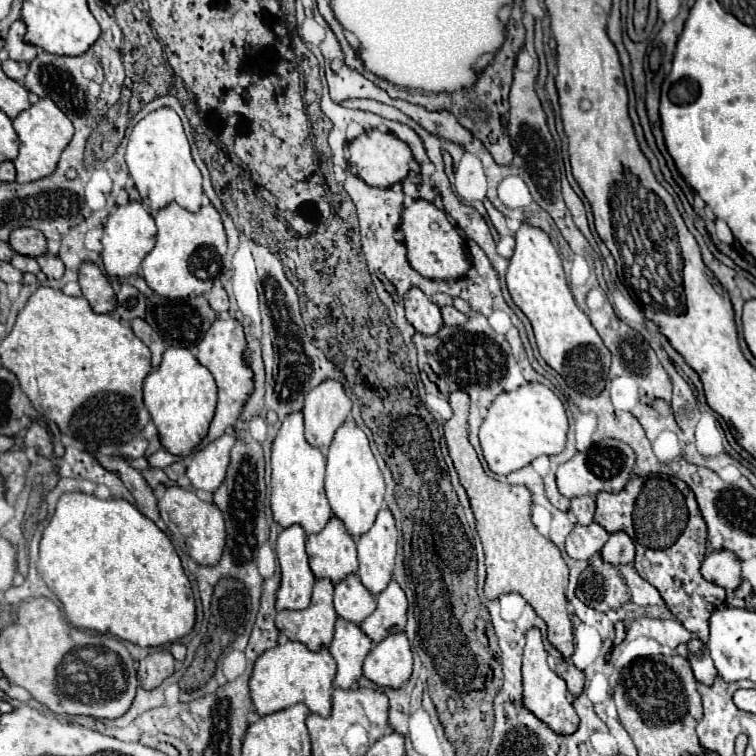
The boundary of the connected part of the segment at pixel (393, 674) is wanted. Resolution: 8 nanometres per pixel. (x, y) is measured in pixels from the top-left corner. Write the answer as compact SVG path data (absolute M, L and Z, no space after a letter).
M389 634L383 642L375 644L373 650L369 652L369 656L365 658L365 664L363 664L363 676L367 680L371 680L377 688L401 688L409 676L411 676L411 666L413 666L413 658L411 658L411 648L409 648L409 642L407 642L407 636L405 634Z

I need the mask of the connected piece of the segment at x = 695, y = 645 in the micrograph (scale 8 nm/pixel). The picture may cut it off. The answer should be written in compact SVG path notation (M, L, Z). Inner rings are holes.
M699 638L689 640L687 646L689 646L689 664L691 664L691 668L693 668L695 678L697 678L701 684L711 686L713 680L717 678L717 670L715 670L715 666L713 666L713 660L711 660L711 656L709 656L707 646L705 646Z

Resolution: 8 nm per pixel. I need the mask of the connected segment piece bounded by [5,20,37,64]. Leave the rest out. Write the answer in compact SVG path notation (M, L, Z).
M17 20L7 38L5 38L5 50L9 52L9 58L11 60L17 60L17 62L33 62L33 58L37 56L37 48L35 46L29 46L23 42L23 36L25 36L25 22L23 20Z

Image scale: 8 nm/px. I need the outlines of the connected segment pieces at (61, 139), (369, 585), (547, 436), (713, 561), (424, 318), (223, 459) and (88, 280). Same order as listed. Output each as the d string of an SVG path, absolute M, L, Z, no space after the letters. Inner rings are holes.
M39 98L29 110L21 112L13 120L13 128L19 136L19 156L13 162L17 168L17 182L35 182L53 174L61 152L73 138L71 120L53 104L51 98Z
M381 510L373 528L357 540L359 578L363 586L373 594L381 594L391 582L395 552L397 552L397 528L389 510Z
M527 382L515 392L499 394L489 406L489 412L479 428L483 458L489 470L495 474L515 472L541 454L559 454L565 448L565 436L567 416L563 402L539 382Z
M717 550L703 560L701 574L707 582L713 582L733 592L741 584L741 562L733 552Z
M411 288L405 294L405 316L409 324L425 336L437 334L437 330L443 326L439 308L419 288Z
M225 432L217 440L209 442L205 448L197 450L187 464L187 478L191 480L193 490L207 490L215 492L217 486L223 482L227 464L229 464L229 450L235 444L233 432Z
M83 264L79 268L79 286L83 298L91 304L91 310L97 314L111 314L115 310L117 298L109 280L101 274L95 264Z

